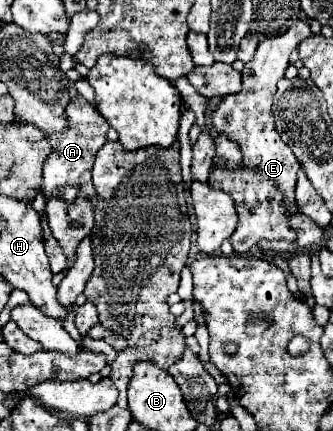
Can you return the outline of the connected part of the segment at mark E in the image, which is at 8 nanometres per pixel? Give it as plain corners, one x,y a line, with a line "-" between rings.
295,20
295,24
283,32
265,36
253,60
249,60
243,68
243,90
233,96
225,96
211,112
213,128
233,140
243,152
241,168
235,170
213,170
207,184
211,188
227,192
237,208
239,224
231,236
235,254
247,254
259,240
297,240
297,232
289,226
289,218
299,214
299,206
295,202
295,184
299,160
291,152
291,148
281,140
273,122
273,96
277,90
277,82
289,66
289,54
297,48
297,44
311,36
311,28
307,20

